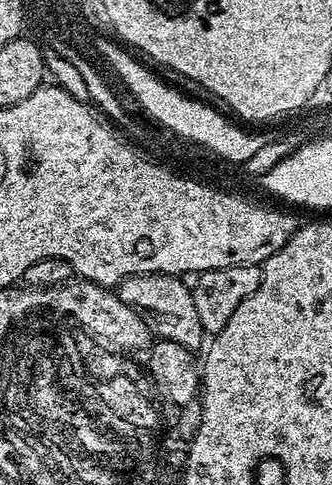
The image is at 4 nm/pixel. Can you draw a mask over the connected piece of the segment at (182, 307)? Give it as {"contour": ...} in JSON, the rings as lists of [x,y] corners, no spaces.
{"contour":[[[133,275],[118,284],[116,293],[120,301],[124,301],[124,305],[128,305],[145,319],[158,339],[176,341],[185,347],[198,349],[198,346],[203,346],[204,332],[200,317],[196,314],[193,290],[182,283],[185,282],[177,275]]]}

